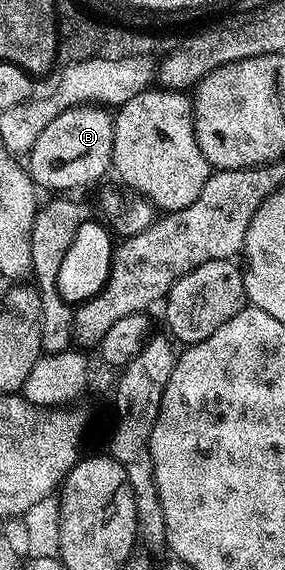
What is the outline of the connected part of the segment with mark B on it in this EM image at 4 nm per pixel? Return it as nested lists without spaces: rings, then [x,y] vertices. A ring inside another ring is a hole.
[[[83,104],[79,108],[65,110],[65,114],[57,114],[57,118],[53,118],[53,122],[41,130],[37,142],[33,142],[31,152],[25,157],[25,167],[31,174],[32,182],[40,189],[48,188],[51,194],[67,194],[70,188],[85,188],[97,183],[106,172],[112,171],[114,125],[112,113],[106,107],[93,104]]]

